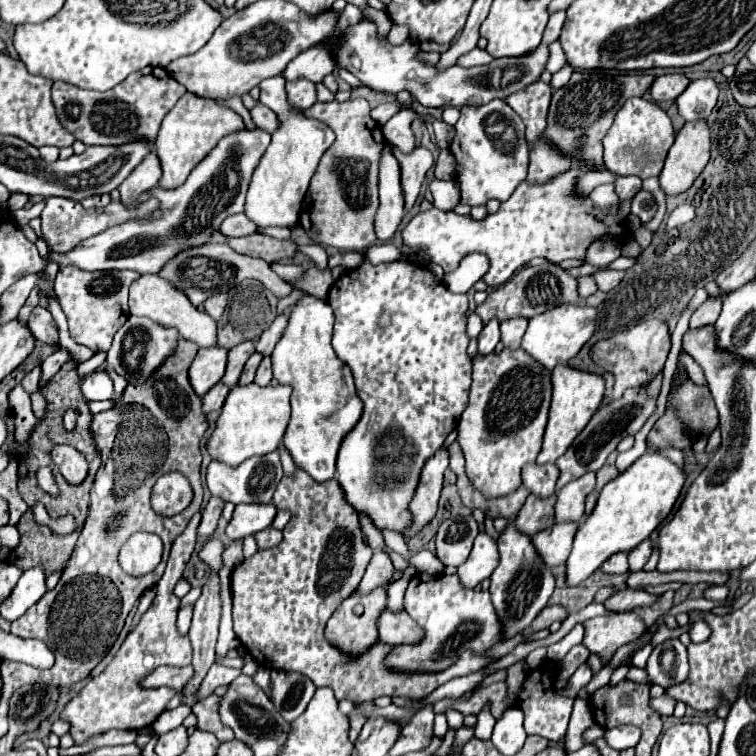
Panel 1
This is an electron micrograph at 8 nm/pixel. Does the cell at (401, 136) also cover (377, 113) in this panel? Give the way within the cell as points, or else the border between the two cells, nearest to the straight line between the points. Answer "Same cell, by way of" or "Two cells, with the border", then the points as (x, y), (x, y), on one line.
Two cells, with the border (381, 127), (384, 124), (386, 124), (386, 122), (388, 122), (388, 120), (390, 120), (390, 118), (394, 116), (394, 114), (397, 114), (402, 109)

